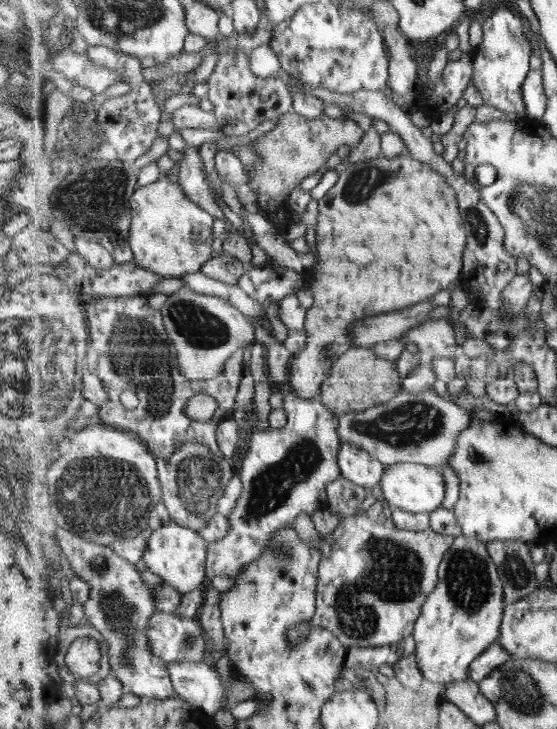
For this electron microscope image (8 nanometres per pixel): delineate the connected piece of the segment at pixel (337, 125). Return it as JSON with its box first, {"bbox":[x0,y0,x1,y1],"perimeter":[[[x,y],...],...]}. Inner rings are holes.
{"bbox":[248,111,365,232],"perimeter":[[[293,111],[282,114],[274,127],[258,139],[255,151],[260,158],[259,163],[248,167],[250,187],[257,194],[259,213],[265,215],[279,232],[283,232],[289,222],[293,222],[285,202],[288,202],[299,182],[327,164],[327,160],[339,150],[339,146],[348,145],[352,148],[363,136],[365,134],[360,126],[351,119],[331,119],[326,115],[308,119]]]}

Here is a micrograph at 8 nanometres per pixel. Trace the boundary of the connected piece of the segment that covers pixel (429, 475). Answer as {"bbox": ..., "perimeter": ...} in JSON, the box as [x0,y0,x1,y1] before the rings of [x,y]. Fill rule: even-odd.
{"bbox":[380,462,447,514],"perimeter":[[[402,462],[388,465],[380,482],[382,494],[392,509],[401,509],[413,514],[431,514],[442,508],[446,500],[447,483],[442,469],[424,464]]]}

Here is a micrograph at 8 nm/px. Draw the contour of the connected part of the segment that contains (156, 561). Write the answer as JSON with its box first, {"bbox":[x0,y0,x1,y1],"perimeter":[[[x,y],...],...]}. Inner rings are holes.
{"bbox":[144,520,208,596],"perimeter":[[[172,520],[166,525],[153,531],[149,537],[148,547],[144,554],[145,564],[152,579],[161,584],[168,584],[175,588],[181,596],[193,593],[208,580],[206,560],[208,557],[208,542],[200,531],[191,527],[175,524]]]}

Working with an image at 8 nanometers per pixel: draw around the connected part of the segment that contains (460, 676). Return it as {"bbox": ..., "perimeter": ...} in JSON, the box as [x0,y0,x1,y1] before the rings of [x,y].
{"bbox":[414,535,507,686],"perimeter":[[[465,535],[455,539],[440,564],[438,585],[414,626],[418,665],[425,677],[443,686],[467,680],[474,660],[498,642],[502,632],[507,605],[504,586],[487,545]]]}

